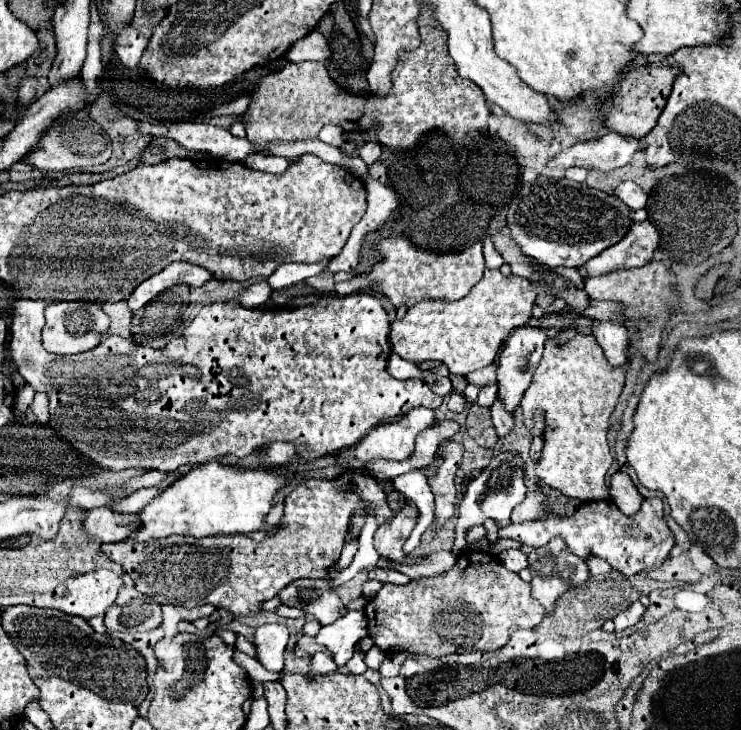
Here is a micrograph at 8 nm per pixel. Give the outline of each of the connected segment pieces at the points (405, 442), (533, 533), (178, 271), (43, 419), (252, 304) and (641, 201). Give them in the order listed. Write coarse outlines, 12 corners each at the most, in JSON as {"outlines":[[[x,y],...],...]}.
{"outlines":[[[414,408],[386,422],[344,458],[406,460],[416,438],[434,428],[430,408]],[[662,498],[634,516],[612,500],[584,502],[498,530],[572,554],[600,556],[624,576],[658,568],[674,546]],[[172,262],[128,296],[138,310],[178,284],[202,286],[212,274],[188,262]],[[36,394],[30,408],[40,424],[48,422],[48,396]],[[266,282],[250,284],[236,300],[242,308],[258,308],[270,298]],[[634,182],[618,186],[618,196],[634,210],[646,208],[648,194]]]}

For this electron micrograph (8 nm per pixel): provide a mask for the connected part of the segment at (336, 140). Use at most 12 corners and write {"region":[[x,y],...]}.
{"region":[[324,126],[318,138],[332,146],[344,144],[340,126]]}

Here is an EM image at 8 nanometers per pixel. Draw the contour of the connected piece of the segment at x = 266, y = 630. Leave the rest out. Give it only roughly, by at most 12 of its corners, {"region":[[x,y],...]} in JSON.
{"region":[[264,624],[254,632],[260,664],[284,668],[288,628]]}

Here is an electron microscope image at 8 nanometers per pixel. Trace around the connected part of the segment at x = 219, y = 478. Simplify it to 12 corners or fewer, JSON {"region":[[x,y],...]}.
{"region":[[218,460],[140,512],[128,540],[264,528],[284,472]]}

